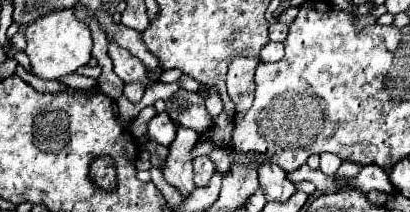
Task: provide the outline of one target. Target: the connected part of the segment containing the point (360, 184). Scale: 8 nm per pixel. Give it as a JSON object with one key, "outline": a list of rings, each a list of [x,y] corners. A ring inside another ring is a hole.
{"outline":[[[370,166],[370,168],[362,168],[360,174],[356,174],[354,178],[350,178],[348,186],[350,190],[360,190],[362,194],[370,192],[370,190],[382,190],[386,194],[394,192],[394,186],[390,184],[390,180],[386,178],[386,172],[382,172],[382,168]]]}

